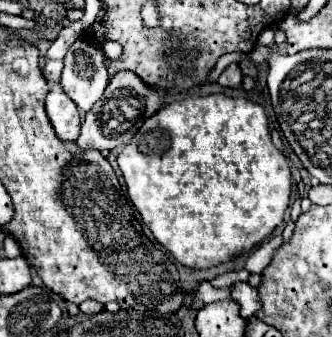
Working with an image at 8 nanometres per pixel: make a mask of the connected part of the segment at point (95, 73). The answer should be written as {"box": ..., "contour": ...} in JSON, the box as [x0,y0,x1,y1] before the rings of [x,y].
{"box":[60,38,108,112],"contour":[[[78,38],[64,58],[60,86],[80,110],[88,112],[102,98],[106,84],[108,72],[104,66],[104,52],[100,46]]]}

